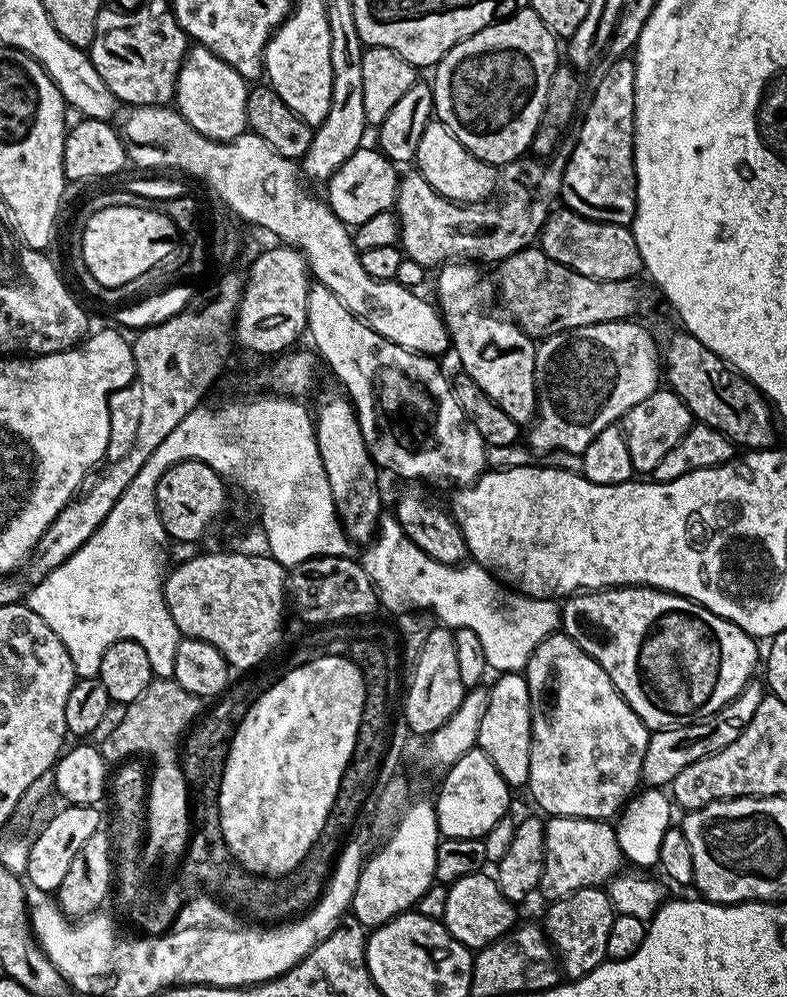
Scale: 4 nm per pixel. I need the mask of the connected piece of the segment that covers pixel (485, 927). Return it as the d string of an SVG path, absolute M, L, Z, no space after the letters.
M475 872L448 885L446 914L442 923L450 935L458 938L458 942L462 942L467 948L479 950L517 927L516 908L513 901L505 898L500 885L491 875Z

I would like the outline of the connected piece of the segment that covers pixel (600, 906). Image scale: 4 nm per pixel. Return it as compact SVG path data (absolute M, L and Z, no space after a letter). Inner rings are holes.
M603 887L583 888L570 896L561 896L547 905L548 913L542 919L542 927L558 953L561 973L569 981L589 976L608 959L606 942L610 939L610 926L617 918L607 891Z

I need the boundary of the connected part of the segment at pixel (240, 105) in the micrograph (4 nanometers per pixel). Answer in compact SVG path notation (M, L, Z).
M192 46L189 47L176 79L174 104L184 115L186 122L190 122L194 130L198 130L198 134L211 140L233 140L242 135L248 127L248 90L249 85L240 77L238 70L222 62L218 54L214 54L208 48Z

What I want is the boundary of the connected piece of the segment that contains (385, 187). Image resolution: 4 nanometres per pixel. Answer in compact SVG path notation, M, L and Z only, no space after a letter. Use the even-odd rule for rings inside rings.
M362 146L350 154L350 158L346 158L346 162L342 162L342 166L338 166L335 174L326 181L326 203L343 224L359 226L369 218L374 218L374 214L382 214L395 205L400 178L397 165L383 152L375 147Z

